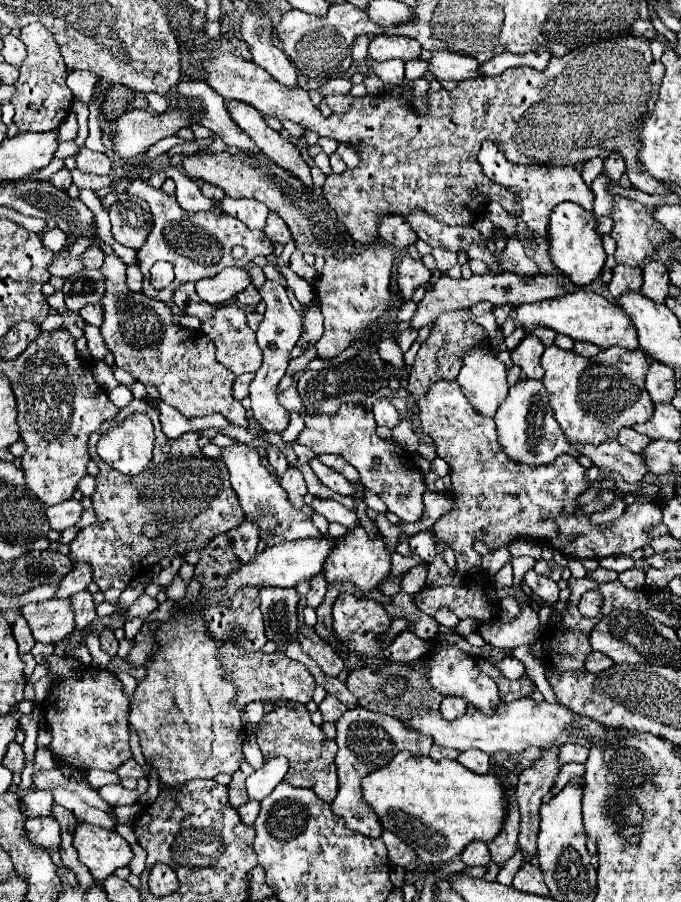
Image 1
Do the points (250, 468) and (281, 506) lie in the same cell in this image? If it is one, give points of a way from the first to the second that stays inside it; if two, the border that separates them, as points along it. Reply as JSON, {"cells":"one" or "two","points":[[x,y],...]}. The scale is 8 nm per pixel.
{"cells":"one","points":[[264,492]]}

